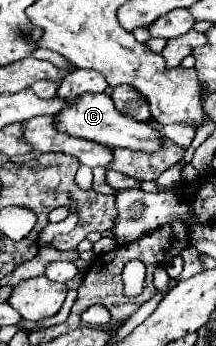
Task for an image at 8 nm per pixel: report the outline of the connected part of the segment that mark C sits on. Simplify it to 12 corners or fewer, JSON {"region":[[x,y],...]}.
{"region":[[111,97],[65,99],[53,127],[107,147],[157,151],[165,139]]}

